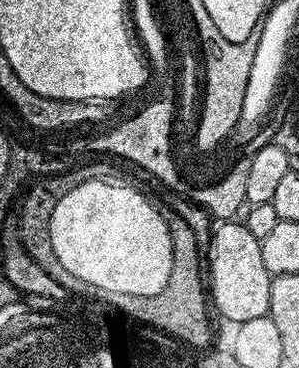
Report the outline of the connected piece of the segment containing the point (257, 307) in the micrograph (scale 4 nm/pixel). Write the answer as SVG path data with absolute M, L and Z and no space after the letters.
M220 220L215 226L216 229L211 233L211 246L205 249L209 297L214 312L219 312L232 323L266 317L269 311L269 283L273 274L265 267L265 259L261 259L263 242L256 239L246 224L238 220Z

